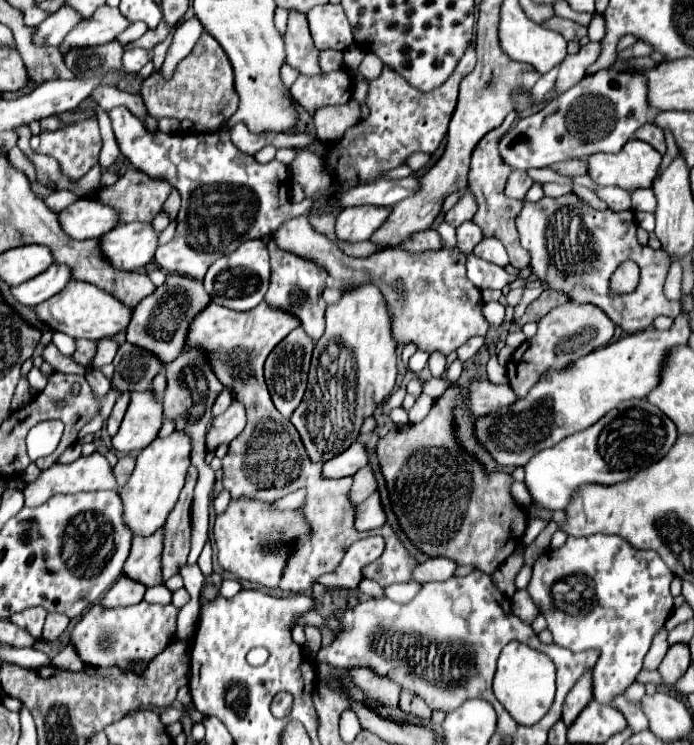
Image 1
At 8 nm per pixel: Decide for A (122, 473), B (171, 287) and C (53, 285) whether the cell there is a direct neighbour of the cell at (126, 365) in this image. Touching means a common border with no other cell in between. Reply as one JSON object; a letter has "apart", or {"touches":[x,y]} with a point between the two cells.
{"A":"apart","B":{"touches":[148,350]},"C":"apart"}

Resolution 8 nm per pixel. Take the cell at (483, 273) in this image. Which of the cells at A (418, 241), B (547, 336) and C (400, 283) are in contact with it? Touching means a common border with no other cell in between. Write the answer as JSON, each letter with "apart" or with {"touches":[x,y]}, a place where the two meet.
{"A":"apart","B":"apart","C":{"touches":[467,276]}}

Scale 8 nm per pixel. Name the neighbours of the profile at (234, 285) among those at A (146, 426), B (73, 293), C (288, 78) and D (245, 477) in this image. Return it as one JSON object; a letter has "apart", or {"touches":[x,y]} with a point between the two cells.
{"A":"apart","B":"apart","C":"apart","D":{"touches":[236,309]}}

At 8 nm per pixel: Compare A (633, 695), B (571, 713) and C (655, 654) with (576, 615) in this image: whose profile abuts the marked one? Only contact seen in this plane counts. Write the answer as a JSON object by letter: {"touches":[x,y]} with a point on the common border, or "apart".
{"A":{"touches":[627,686]},"B":{"touches":[591,686]},"C":{"touches":[649,647]}}

